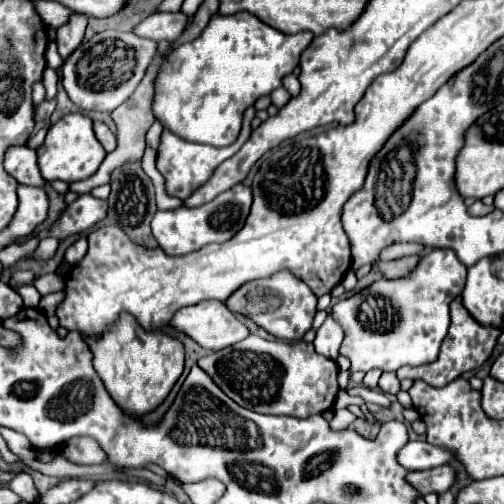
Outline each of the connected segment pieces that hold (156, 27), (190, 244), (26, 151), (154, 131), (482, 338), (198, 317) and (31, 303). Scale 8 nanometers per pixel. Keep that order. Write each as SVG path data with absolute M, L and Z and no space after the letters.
M177 11L177 13L155 13L147 17L139 27L135 27L135 33L145 39L153 41L171 41L177 39L185 27L187 27L187 15Z
M235 185L201 207L189 209L183 205L173 211L157 211L151 221L151 231L153 237L169 255L185 255L201 249L207 243L223 243L231 239L243 227L251 209L251 201L253 201L251 189L245 185Z
M11 147L5 155L5 171L13 175L21 185L33 185L33 187L45 187L45 179L37 165L37 153L29 147Z
M155 118L154 123L152 124L152 126L146 134L147 146L152 147L157 151L162 131L163 127L161 127L161 123L159 123L159 121L157 121L157 118Z
M457 297L453 301L453 305L451 305L451 327L449 327L449 335L445 337L445 341L441 345L439 359L435 363L423 365L423 367L401 367L397 371L397 377L399 379L423 379L425 383L435 385L435 387L447 385L453 379L461 377L465 371L473 371L473 369L481 367L489 359L489 355L491 355L491 351L493 351L499 335L501 335L501 329L483 327L481 323L477 323L469 315L469 311L463 307L461 297Z
M201 301L197 305L183 307L175 313L171 325L209 351L231 347L249 337L249 327L221 301Z
M21 285L21 287L17 289L17 293L21 295L24 307L38 307L41 295L33 285Z

